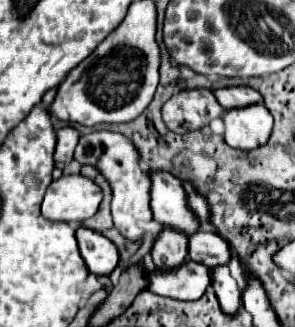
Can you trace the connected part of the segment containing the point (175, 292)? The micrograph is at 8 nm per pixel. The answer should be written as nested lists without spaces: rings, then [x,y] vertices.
[[[186,260],[186,266],[178,266],[178,270],[150,272],[148,278],[150,278],[148,286],[150,292],[174,300],[198,300],[212,284],[210,268],[194,260]]]

